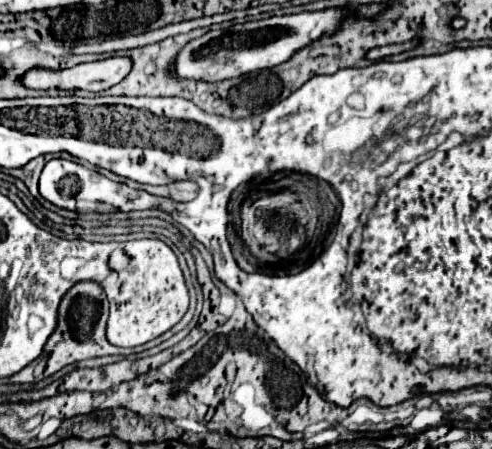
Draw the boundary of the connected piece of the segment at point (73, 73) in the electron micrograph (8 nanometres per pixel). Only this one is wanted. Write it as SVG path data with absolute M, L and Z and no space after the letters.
M105 58L99 62L79 64L63 72L51 72L45 68L33 68L23 76L23 84L37 90L63 88L63 90L89 90L101 92L119 84L131 72L131 58Z

